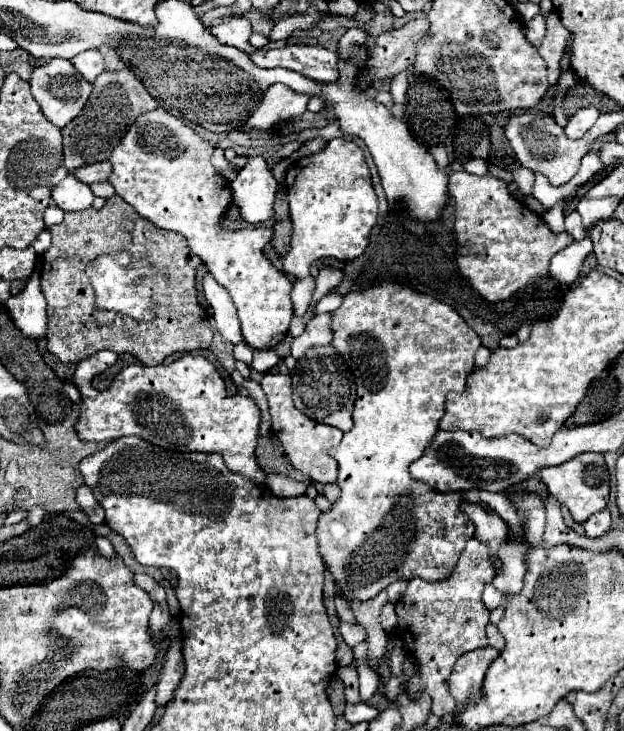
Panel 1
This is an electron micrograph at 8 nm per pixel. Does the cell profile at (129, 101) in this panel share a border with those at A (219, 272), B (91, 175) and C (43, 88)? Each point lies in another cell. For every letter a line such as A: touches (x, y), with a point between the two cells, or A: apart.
A: touches (128, 129)
B: touches (88, 164)
C: touches (82, 108)

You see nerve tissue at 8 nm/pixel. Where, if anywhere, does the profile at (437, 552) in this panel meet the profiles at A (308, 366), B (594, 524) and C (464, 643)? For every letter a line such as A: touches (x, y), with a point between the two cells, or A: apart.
A: touches (354, 384)
B: apart
C: touches (452, 570)

